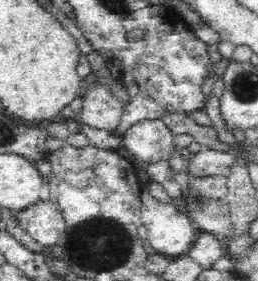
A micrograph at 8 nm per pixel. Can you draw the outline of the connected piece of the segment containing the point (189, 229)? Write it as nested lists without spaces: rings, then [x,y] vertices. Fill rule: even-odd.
[[[142,183],[141,202],[140,215],[148,233],[146,244],[150,251],[166,255],[168,258],[187,255],[200,233],[187,214],[181,212],[175,205],[163,203],[151,196],[147,190],[147,183]]]

